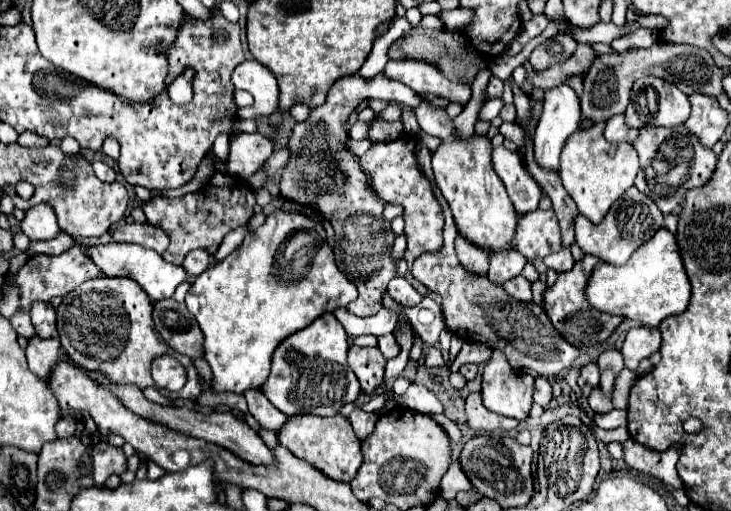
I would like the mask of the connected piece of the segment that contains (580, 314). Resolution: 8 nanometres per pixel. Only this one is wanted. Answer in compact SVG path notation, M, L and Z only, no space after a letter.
M584 256L580 262L574 264L572 270L562 272L556 280L554 286L548 286L544 290L544 310L546 316L550 318L552 326L558 330L558 334L570 342L576 348L586 348L586 346L594 346L598 342L604 342L614 330L616 326L624 320L622 316L612 316L612 314L604 314L604 312L596 312L584 298L584 286L588 282L588 276L594 268L594 264L598 262L596 256Z

